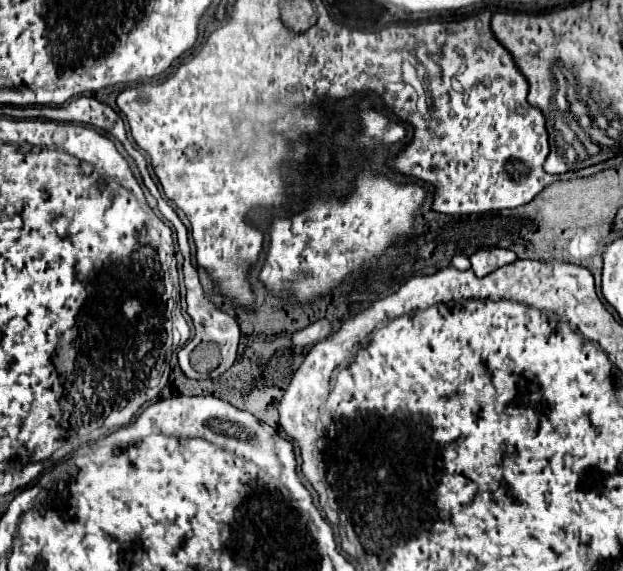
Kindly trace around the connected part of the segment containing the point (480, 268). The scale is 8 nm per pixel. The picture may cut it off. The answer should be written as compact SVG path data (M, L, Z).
M485 249L485 251L477 251L471 257L471 269L477 277L485 277L489 273L493 273L495 269L509 265L517 259L517 255L509 249Z

